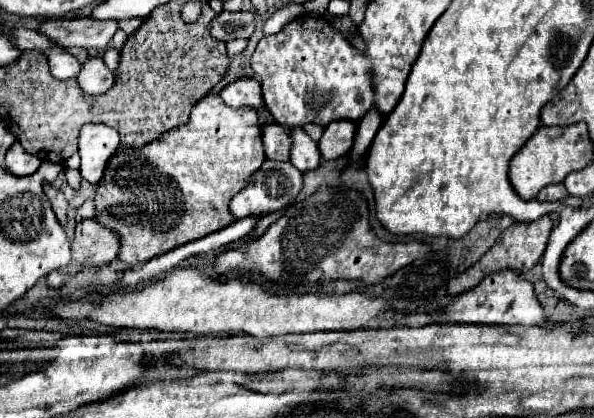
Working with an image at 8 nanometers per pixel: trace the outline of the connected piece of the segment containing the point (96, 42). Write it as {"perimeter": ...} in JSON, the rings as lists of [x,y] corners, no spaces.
{"perimeter":[[[57,18],[57,20],[45,20],[39,32],[63,48],[81,46],[81,48],[105,50],[117,28],[119,26],[115,20],[101,22],[89,18],[71,18],[71,20]]]}

